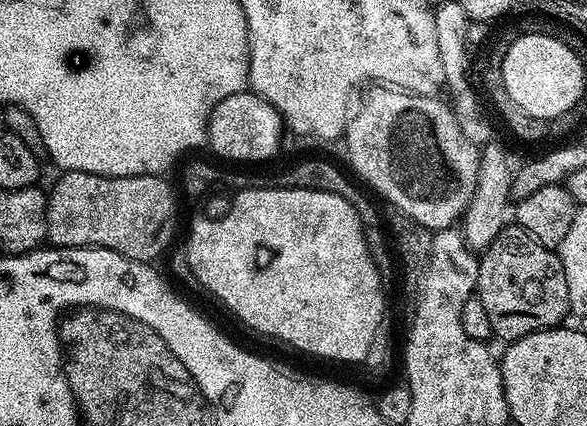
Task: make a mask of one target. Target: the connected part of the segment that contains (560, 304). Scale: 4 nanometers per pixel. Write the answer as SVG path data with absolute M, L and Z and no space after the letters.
M509 226L500 231L498 238L483 249L479 257L480 269L476 292L482 307L490 317L492 335L498 341L511 342L526 334L534 334L538 330L555 328L561 323L564 315L569 315L568 287L566 286L566 270L562 266L559 255L553 249L542 246L542 242L534 239L528 231L519 226Z

